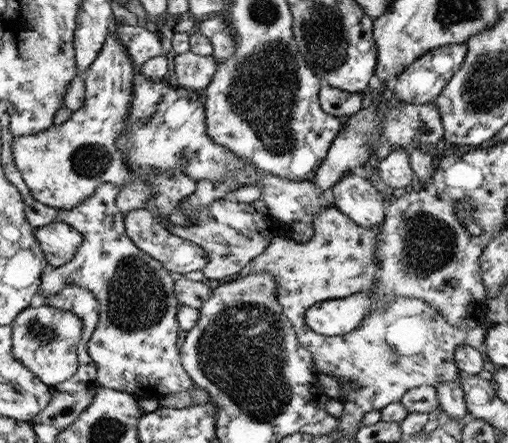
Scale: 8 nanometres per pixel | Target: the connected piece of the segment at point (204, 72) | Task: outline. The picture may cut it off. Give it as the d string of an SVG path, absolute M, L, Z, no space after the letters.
M191 49L186 53L176 54L172 81L183 88L200 92L212 81L218 69L217 64L213 56L199 56Z

